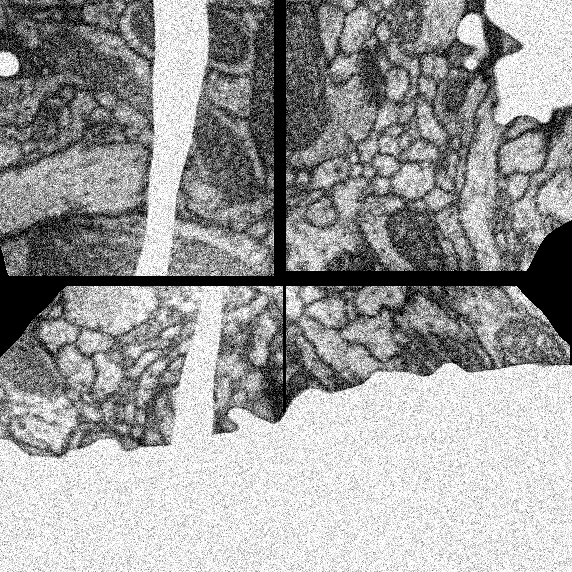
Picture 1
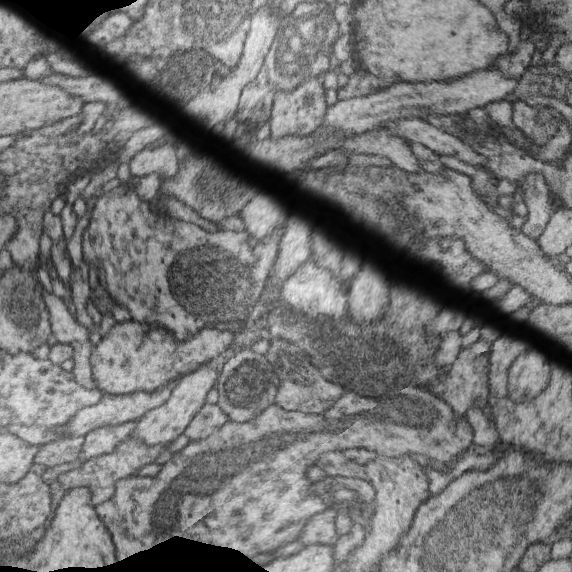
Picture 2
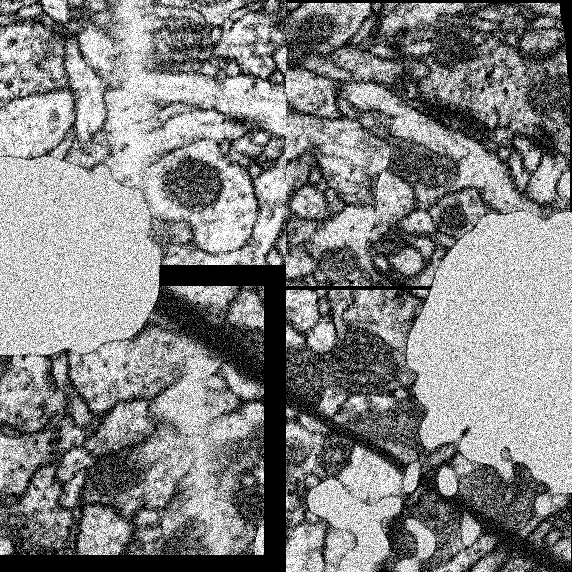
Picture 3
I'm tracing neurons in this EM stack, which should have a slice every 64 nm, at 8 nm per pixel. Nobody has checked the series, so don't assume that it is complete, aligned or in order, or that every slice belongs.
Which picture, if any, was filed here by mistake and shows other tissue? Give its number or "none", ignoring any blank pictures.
none

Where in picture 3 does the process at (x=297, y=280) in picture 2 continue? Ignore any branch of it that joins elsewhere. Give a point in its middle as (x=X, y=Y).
(x=244, y=309)

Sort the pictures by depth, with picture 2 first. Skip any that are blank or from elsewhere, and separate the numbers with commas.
2, 1, 3

